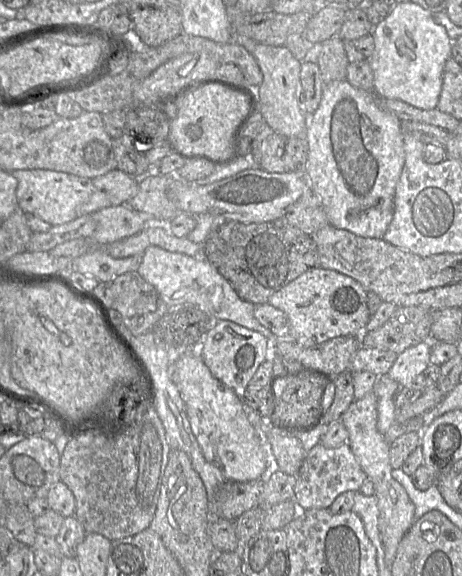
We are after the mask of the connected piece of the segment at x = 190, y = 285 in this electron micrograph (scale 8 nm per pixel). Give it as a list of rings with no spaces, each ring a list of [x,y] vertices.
[[[149,246],[143,253],[137,272],[156,289],[168,308],[195,306],[209,317],[232,321],[259,332],[269,342],[273,342],[275,339],[273,333],[255,318],[255,305],[242,300],[231,284],[205,257],[191,257],[178,252],[170,252],[158,246]]]

